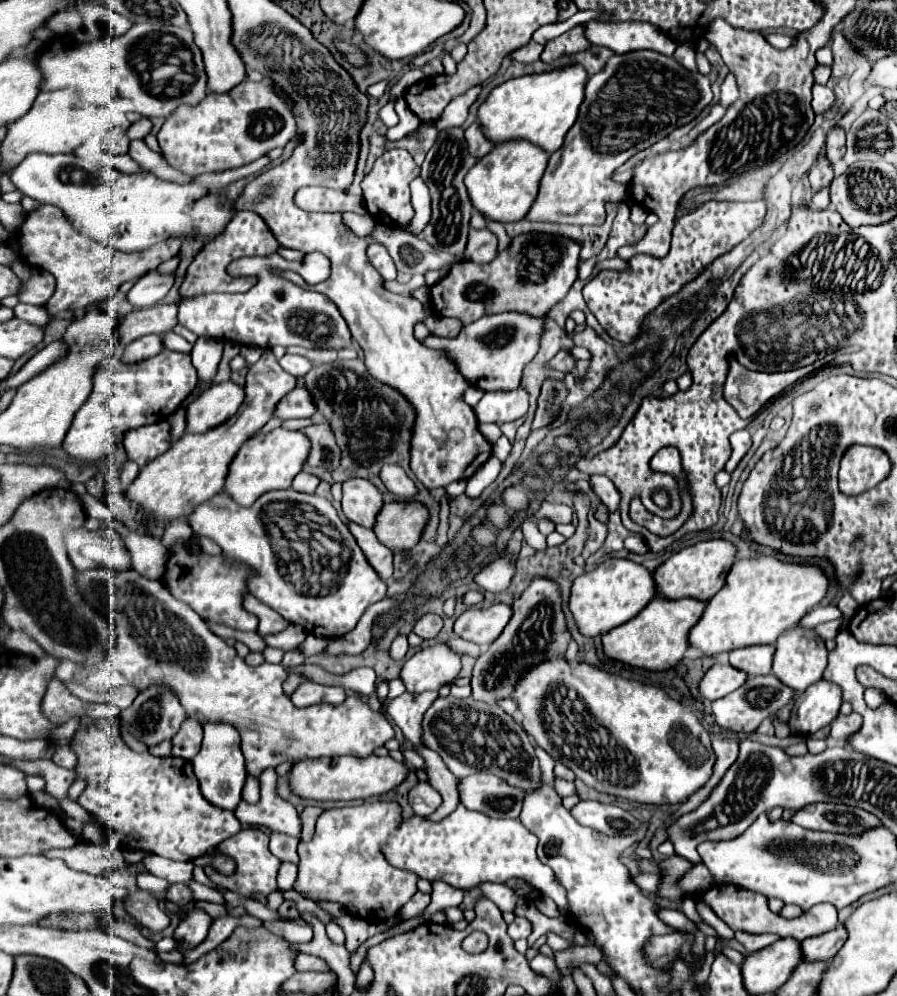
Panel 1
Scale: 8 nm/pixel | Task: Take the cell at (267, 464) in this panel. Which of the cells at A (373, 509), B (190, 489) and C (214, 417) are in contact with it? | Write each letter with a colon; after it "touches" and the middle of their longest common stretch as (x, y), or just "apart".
A: apart
B: touches (235, 456)
C: apart

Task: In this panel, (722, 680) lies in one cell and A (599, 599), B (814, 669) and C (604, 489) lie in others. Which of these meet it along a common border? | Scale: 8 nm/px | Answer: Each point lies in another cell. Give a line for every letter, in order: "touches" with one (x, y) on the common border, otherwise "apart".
A: apart
B: apart
C: apart

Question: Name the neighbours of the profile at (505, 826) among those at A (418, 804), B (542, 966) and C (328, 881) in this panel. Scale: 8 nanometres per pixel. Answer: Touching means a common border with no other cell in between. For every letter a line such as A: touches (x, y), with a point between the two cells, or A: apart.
A: touches (421, 814)
B: apart
C: touches (387, 859)

